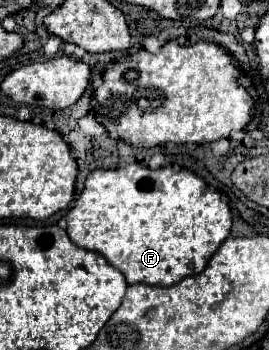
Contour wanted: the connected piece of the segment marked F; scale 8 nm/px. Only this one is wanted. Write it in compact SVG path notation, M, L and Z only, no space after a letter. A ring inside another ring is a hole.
M127 164L115 170L93 170L85 180L85 190L65 218L67 234L77 246L105 256L117 270L121 270L127 284L145 282L153 286L171 286L185 276L203 272L209 258L231 230L229 206L221 200L219 192L209 190L203 178L187 169L149 170L139 164Z

